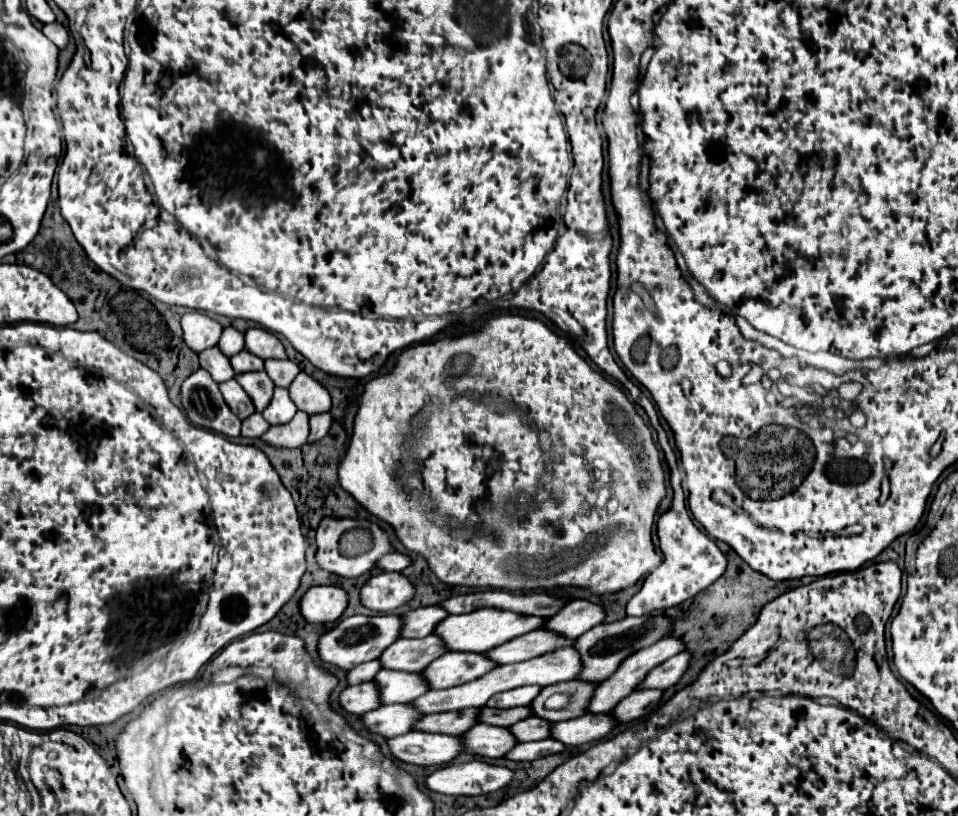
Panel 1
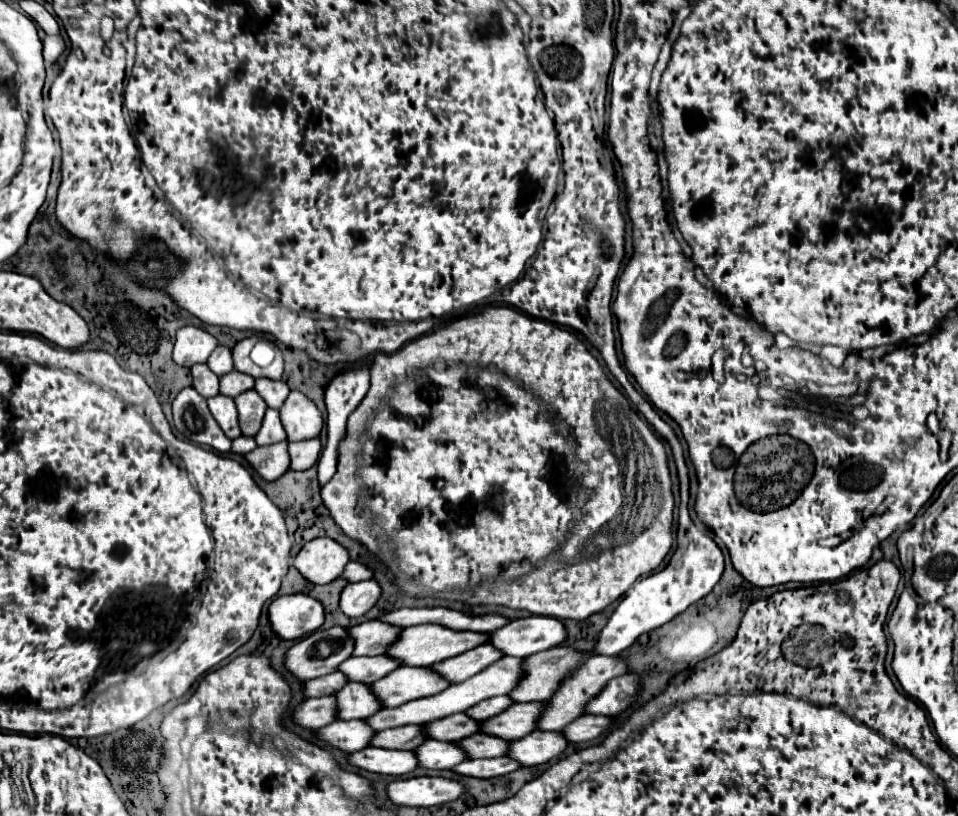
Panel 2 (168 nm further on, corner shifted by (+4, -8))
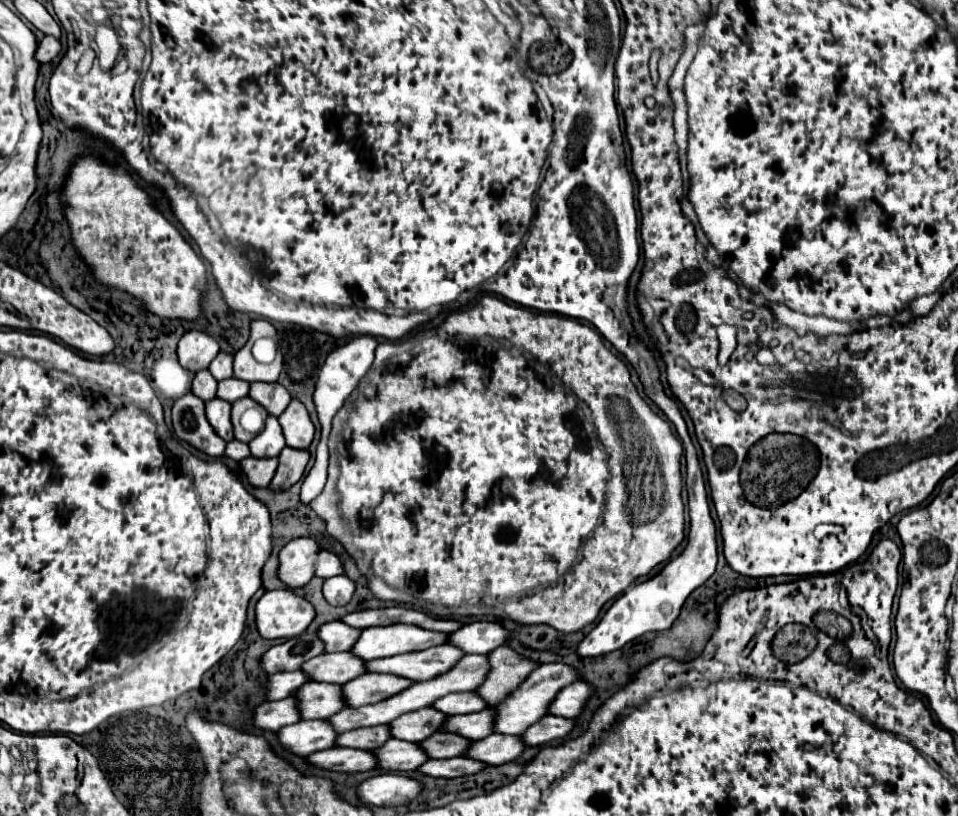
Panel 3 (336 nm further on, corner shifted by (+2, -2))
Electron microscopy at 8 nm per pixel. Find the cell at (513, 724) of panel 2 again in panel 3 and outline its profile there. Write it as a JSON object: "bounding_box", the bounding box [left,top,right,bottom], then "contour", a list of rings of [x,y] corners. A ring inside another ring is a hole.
{"bounding_box":[445,706,495,740],"contour":[[[487,706],[481,712],[451,716],[445,732],[457,732],[469,740],[483,740],[495,732],[495,706]]]}

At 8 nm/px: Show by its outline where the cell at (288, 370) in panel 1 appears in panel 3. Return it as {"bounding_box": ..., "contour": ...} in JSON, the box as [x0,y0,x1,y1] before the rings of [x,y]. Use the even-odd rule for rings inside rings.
{"bounding_box":[249,382,291,416],"contour":[[[253,382],[249,396],[255,402],[263,404],[263,408],[273,416],[279,416],[291,400],[291,394],[287,394],[283,384],[279,384],[279,382],[269,382],[269,384],[267,382]]]}

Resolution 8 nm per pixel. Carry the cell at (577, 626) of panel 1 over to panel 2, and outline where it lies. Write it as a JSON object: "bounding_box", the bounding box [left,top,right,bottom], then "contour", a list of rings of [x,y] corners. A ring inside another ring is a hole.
{"bounding_box":[487,616,567,658],"contour":[[[529,616],[511,620],[505,624],[505,628],[497,628],[487,636],[489,644],[501,654],[525,658],[559,646],[567,638],[567,632],[565,626],[555,618]]]}

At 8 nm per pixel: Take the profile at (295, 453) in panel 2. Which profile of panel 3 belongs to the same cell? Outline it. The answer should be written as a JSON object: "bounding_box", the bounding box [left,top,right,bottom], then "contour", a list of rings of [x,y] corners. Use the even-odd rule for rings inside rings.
{"bounding_box":[269,446,309,492],"contour":[[[285,446],[279,454],[279,468],[277,468],[275,478],[271,480],[269,488],[279,492],[290,488],[295,482],[299,482],[307,462],[309,462],[309,450],[301,450],[301,448],[297,450],[297,448]]]}

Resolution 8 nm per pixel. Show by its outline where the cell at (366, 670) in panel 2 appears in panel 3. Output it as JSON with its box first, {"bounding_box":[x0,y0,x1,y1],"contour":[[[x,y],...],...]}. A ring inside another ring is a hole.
{"bounding_box":[303,652,367,684],"contour":[[[351,652],[347,654],[321,654],[303,664],[303,672],[317,682],[345,684],[351,678],[363,676],[367,672],[367,662]]]}

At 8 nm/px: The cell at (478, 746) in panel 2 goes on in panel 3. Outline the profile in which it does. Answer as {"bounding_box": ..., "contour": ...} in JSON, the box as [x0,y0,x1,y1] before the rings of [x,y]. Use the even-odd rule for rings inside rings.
{"bounding_box":[423,732,471,758],"contour":[[[449,732],[433,734],[433,738],[427,738],[427,742],[423,742],[423,750],[427,750],[431,758],[463,756],[469,750],[469,746],[471,746],[471,740],[459,734],[449,734]]]}

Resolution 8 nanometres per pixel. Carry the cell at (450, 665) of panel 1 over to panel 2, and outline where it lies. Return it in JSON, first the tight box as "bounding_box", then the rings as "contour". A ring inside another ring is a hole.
{"bounding_box":[369,666,449,708],"contour":[[[399,666],[389,676],[373,682],[369,688],[383,708],[395,708],[405,702],[439,694],[449,682],[429,668]]]}

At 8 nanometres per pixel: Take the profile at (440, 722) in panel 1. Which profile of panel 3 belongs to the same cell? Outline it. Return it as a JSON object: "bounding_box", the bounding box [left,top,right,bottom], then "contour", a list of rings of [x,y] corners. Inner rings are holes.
{"bounding_box":[339,726,391,750],"contour":[[[371,726],[371,728],[357,728],[343,732],[339,736],[339,746],[349,746],[349,748],[359,748],[359,750],[377,750],[381,748],[391,736],[389,726]]]}

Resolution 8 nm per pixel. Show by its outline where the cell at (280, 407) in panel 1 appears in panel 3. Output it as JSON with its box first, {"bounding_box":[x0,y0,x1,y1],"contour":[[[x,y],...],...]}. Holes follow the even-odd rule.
{"bounding_box":[249,414,285,458],"contour":[[[269,414],[261,434],[257,434],[249,442],[251,454],[257,458],[271,458],[271,456],[279,456],[283,446],[285,446],[285,438],[283,438],[283,430],[279,426],[279,420]]]}

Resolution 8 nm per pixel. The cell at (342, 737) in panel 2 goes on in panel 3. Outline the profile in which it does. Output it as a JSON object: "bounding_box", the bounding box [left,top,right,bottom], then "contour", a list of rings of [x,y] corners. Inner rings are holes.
{"bounding_box":[279,720,339,756],"contour":[[[301,720],[279,730],[279,740],[285,748],[299,756],[309,756],[317,750],[335,746],[339,732],[329,720]]]}

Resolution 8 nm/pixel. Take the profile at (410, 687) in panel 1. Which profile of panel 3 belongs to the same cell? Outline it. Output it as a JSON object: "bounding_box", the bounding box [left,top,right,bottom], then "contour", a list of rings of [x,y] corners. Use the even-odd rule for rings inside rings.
{"bounding_box":[295,682,347,720],"contour":[[[309,682],[295,696],[303,698],[303,716],[323,716],[323,720],[327,720],[333,714],[347,708],[347,702],[343,698],[343,690],[339,684]]]}

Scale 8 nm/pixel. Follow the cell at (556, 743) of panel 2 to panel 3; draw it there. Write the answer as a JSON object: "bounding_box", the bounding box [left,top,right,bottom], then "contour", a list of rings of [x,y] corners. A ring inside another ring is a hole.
{"bounding_box":[467,734,527,766],"contour":[[[491,734],[479,742],[473,742],[471,750],[467,750],[467,756],[479,758],[481,762],[489,762],[489,766],[499,766],[519,758],[525,748],[527,744],[521,736]]]}

